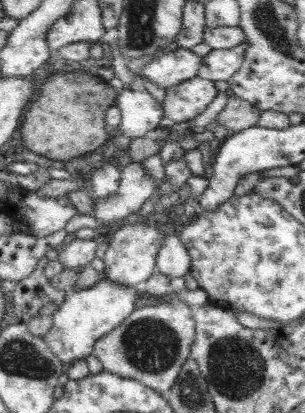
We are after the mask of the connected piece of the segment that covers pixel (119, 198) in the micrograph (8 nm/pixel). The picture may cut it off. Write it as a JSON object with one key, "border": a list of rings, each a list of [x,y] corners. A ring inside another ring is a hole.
{"border":[[[131,162],[122,171],[120,186],[115,195],[105,199],[95,198],[95,218],[102,221],[124,219],[136,213],[155,193],[155,180],[141,162]]]}

